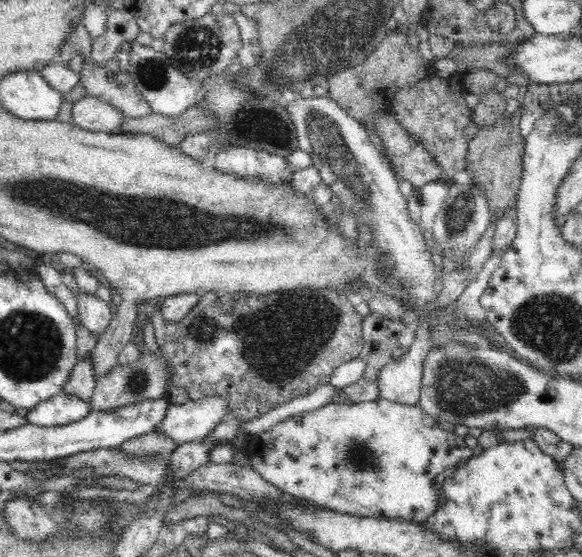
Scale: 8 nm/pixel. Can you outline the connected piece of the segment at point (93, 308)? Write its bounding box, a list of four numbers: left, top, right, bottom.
[77,293,115,335]

